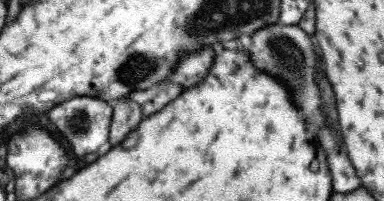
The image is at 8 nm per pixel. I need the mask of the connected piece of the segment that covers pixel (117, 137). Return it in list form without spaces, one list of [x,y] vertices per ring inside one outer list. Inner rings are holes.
[[[124,100],[113,103],[113,116],[111,117],[110,143],[118,145],[144,117],[142,107],[132,100]]]

